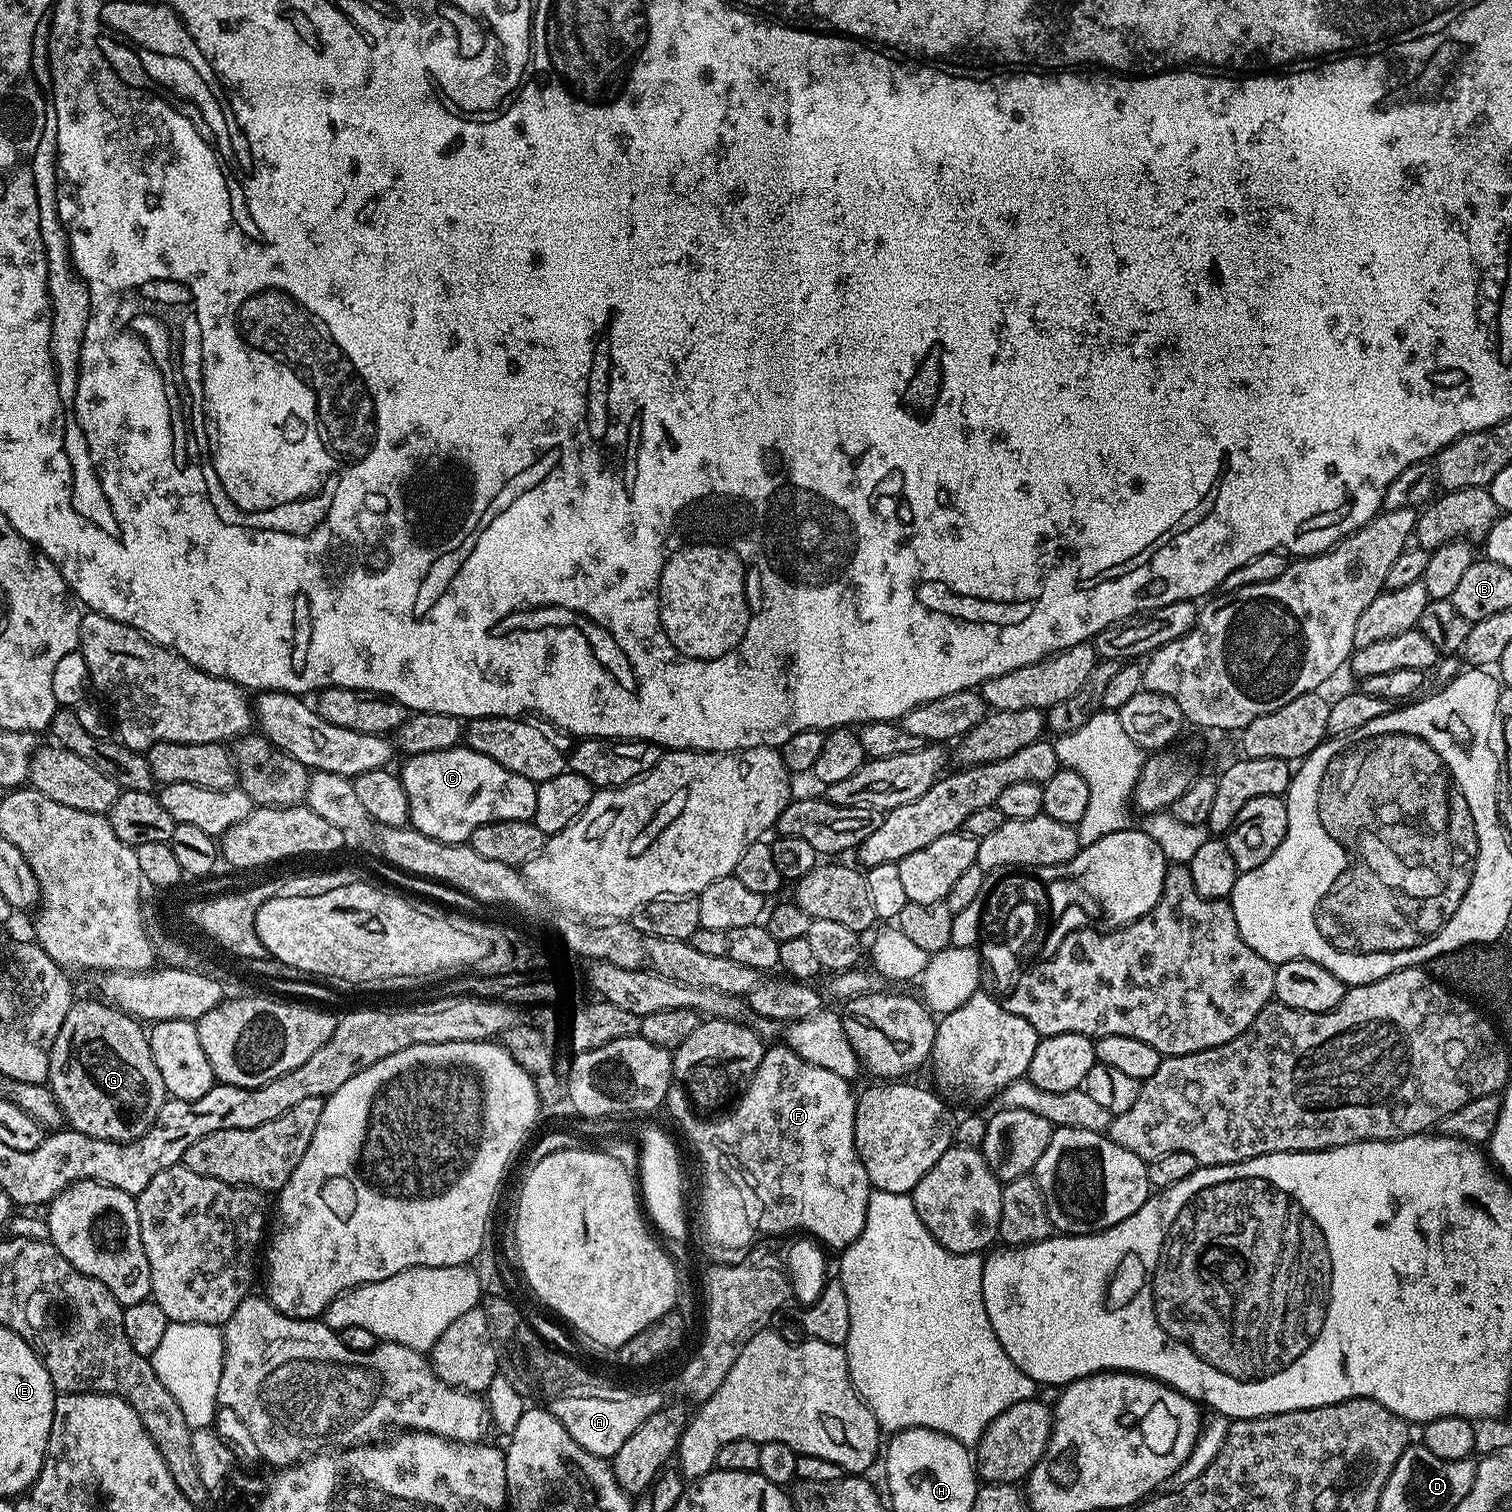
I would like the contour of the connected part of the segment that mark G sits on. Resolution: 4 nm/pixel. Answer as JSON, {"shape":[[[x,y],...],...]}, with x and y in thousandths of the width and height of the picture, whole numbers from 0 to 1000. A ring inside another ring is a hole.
{"shape":[[[51,661],[48,663],[48,667],[44,671],[44,676],[41,676],[41,681],[38,681],[38,687],[34,692],[30,716],[34,720],[34,727],[36,728],[40,733],[42,740],[43,741],[46,741],[48,743],[46,743],[47,748],[54,749],[60,753],[85,755],[94,753],[103,743],[103,740],[110,727],[108,716],[107,716],[107,710],[104,710],[104,705],[102,705],[102,697],[98,691],[98,683],[97,682],[96,678],[91,675],[89,672],[85,672],[84,669],[80,669],[73,665],[69,665],[68,663],[66,664],[60,664],[58,661],[53,661]]]}

